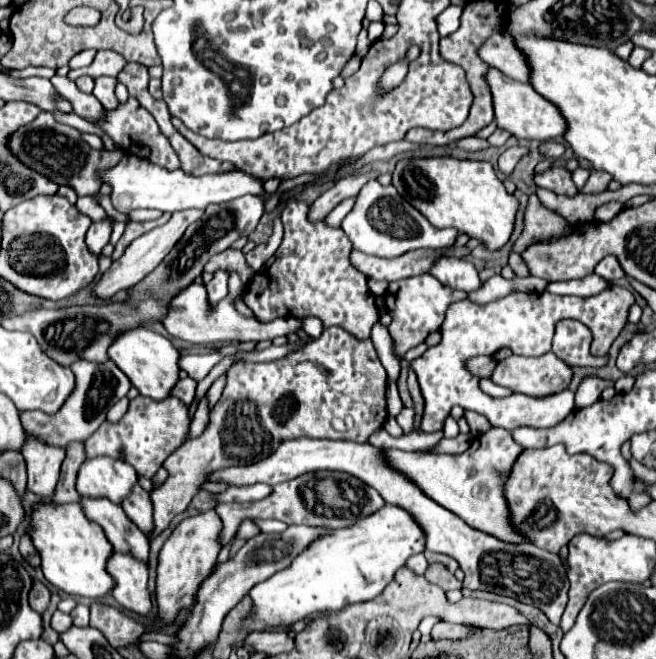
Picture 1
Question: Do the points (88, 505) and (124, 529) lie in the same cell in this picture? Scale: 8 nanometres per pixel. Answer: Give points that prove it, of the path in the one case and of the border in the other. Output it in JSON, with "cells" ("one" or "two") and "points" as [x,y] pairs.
{"cells":"one","points":[[119,520]]}

